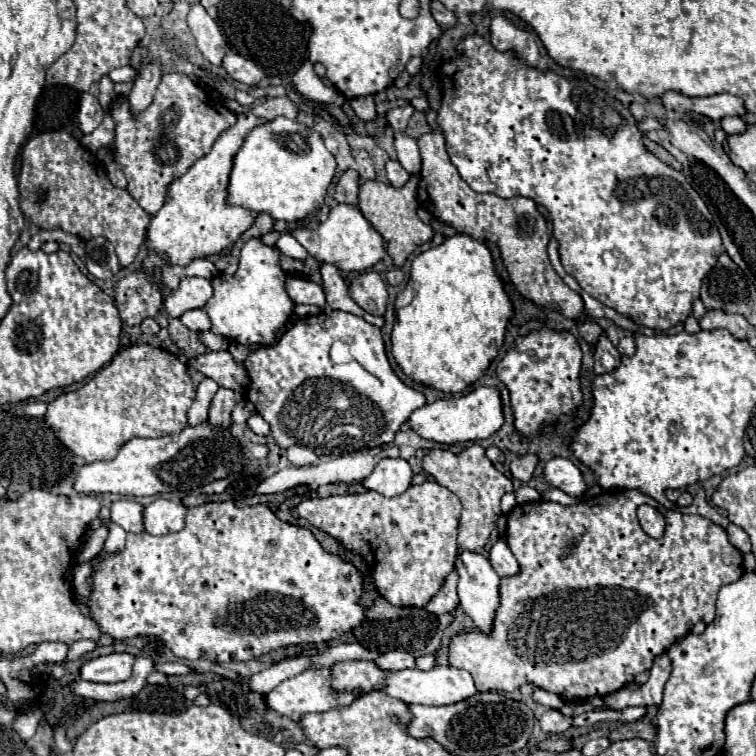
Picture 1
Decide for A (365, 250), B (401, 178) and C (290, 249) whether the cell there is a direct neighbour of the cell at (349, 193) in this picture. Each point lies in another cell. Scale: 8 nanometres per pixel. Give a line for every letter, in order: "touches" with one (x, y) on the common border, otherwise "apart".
A: touches (347, 204)
B: apart
C: apart

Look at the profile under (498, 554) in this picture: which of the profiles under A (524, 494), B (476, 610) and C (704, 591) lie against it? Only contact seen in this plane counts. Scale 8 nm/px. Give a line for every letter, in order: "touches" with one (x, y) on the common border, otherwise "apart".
A: apart
B: touches (493, 568)
C: touches (515, 559)

